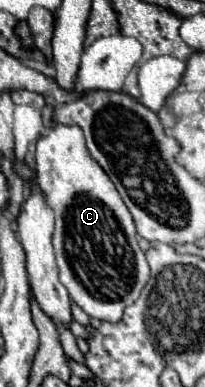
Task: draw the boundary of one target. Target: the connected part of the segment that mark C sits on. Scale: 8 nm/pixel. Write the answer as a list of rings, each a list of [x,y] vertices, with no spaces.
[[[53,125],[47,135],[39,137],[35,161],[37,183],[47,193],[47,203],[55,213],[53,249],[59,281],[89,317],[119,321],[123,309],[137,301],[151,273],[145,253],[137,245],[137,231],[127,205],[91,157],[79,125]]]

